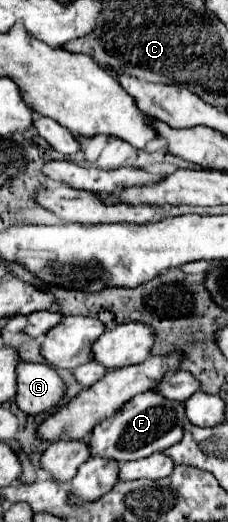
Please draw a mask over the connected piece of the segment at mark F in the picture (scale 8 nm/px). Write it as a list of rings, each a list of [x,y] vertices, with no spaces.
[[[147,391],[125,403],[115,415],[109,419],[101,421],[95,429],[93,435],[89,437],[89,447],[91,455],[101,455],[115,459],[119,463],[133,461],[133,459],[143,459],[149,457],[155,451],[165,451],[171,445],[179,443],[185,433],[185,405],[173,399],[167,399],[155,391]]]

